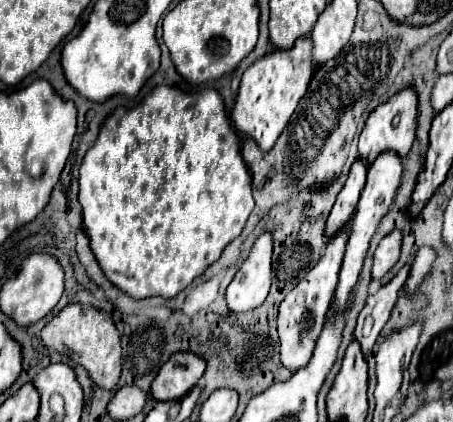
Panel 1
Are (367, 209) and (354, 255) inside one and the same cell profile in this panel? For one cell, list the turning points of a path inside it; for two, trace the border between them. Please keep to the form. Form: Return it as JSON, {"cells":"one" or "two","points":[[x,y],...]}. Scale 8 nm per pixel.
{"cells":"one","points":[[361,232]]}

